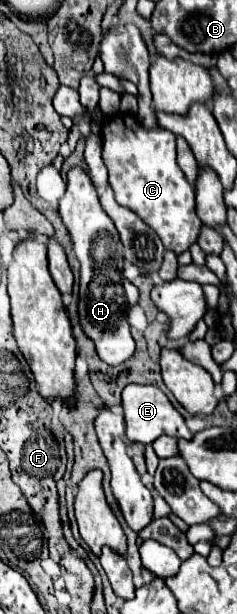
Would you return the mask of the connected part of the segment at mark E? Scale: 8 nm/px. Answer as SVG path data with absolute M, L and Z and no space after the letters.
M136 383L126 385L122 391L122 409L126 419L126 435L134 443L152 443L158 435L192 439L192 433L188 431L184 417L176 411L170 399L154 385L136 385Z

